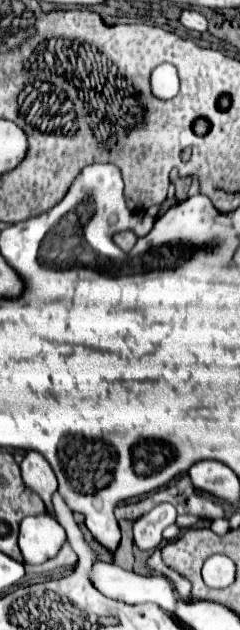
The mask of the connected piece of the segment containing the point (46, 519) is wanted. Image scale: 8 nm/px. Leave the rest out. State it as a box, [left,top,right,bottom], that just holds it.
[19,511,66,566]

